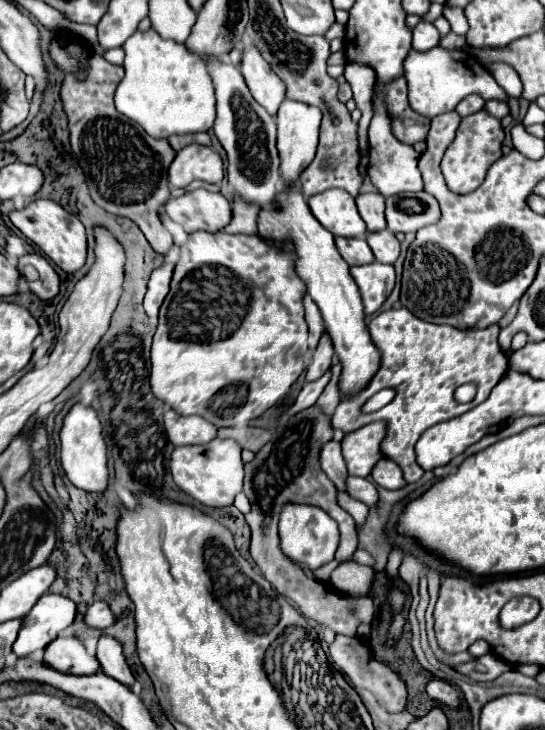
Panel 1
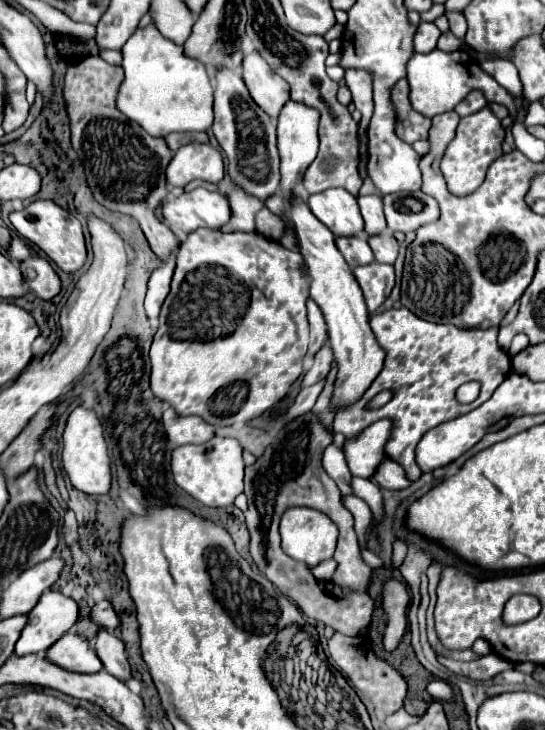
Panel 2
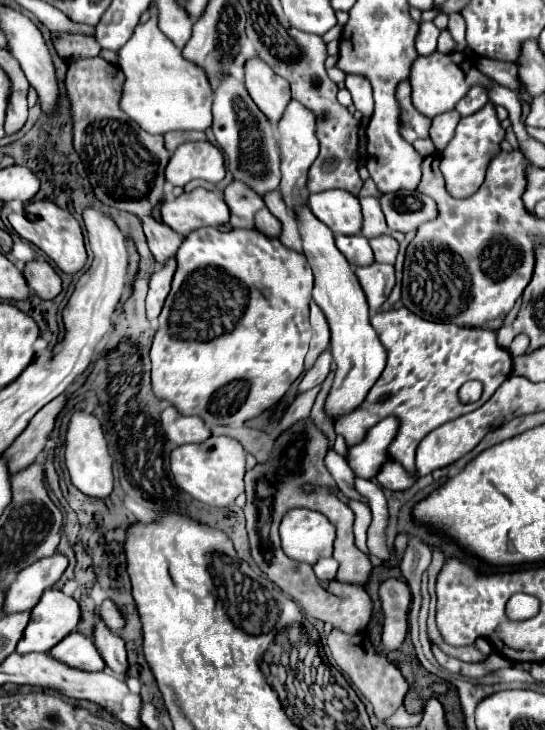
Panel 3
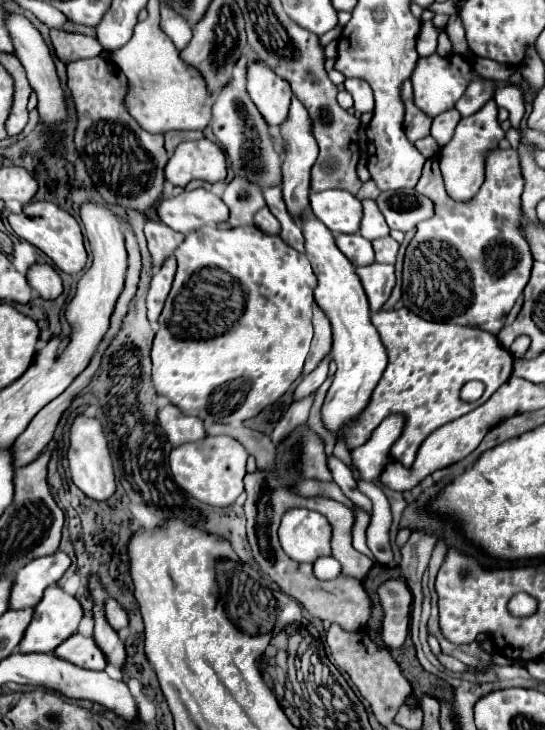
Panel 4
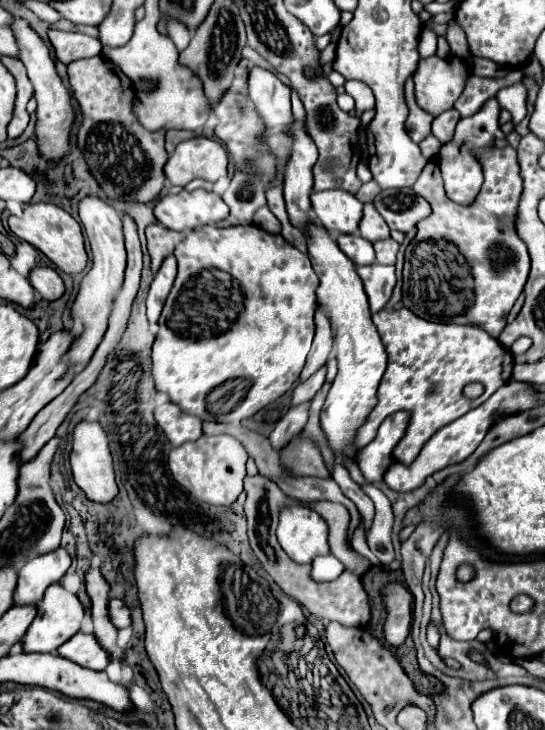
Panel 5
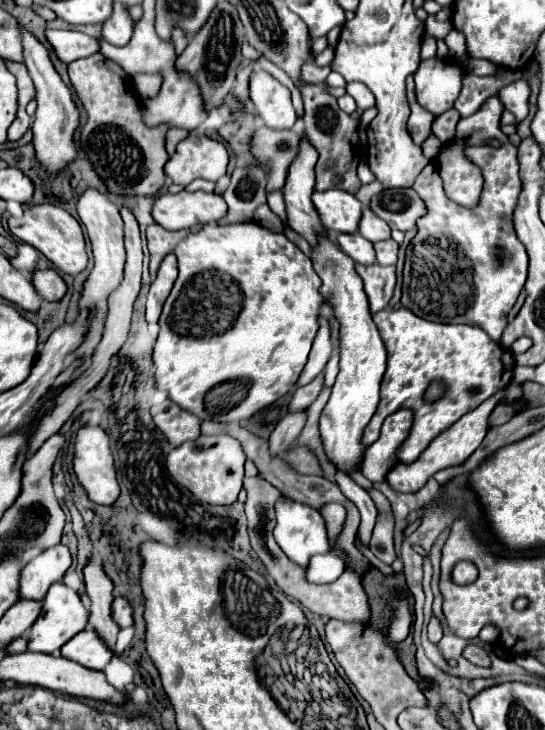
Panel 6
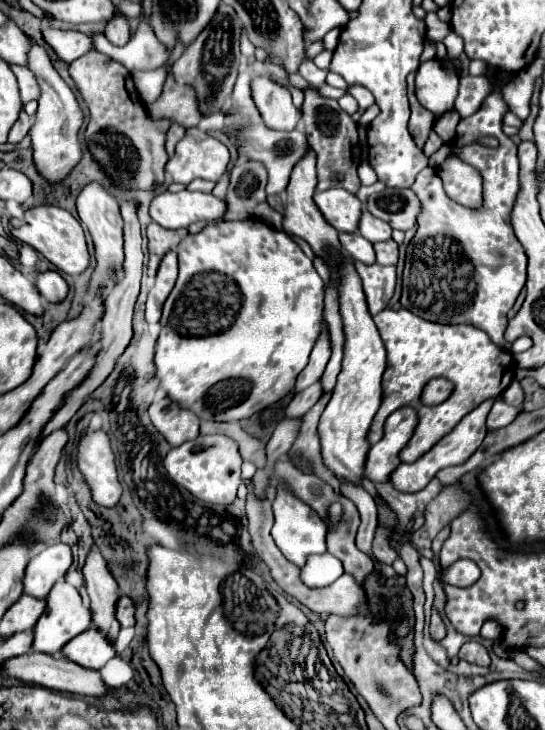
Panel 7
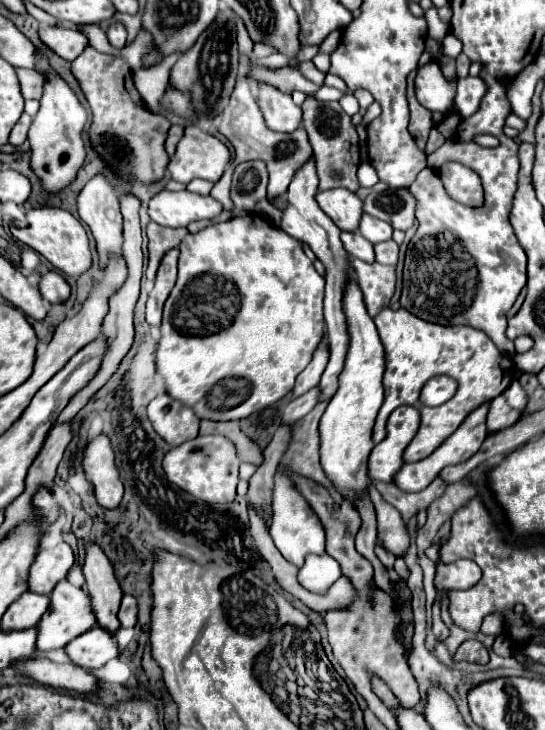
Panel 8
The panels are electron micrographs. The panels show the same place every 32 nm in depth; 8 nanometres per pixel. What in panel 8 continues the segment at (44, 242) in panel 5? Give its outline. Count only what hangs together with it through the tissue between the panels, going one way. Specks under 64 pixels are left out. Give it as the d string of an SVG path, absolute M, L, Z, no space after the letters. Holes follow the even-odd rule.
M40 206L26 212L24 220L14 220L10 224L10 232L16 240L28 244L36 252L40 252L50 264L54 264L58 270L62 270L68 276L80 276L86 272L92 264L92 254L88 248L88 236L82 224L66 210L52 208L52 206Z

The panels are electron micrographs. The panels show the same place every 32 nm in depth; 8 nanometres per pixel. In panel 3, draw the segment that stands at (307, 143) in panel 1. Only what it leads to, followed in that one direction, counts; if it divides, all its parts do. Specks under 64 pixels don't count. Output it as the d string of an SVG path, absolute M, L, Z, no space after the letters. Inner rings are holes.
M290 100L288 108L284 110L284 116L278 122L278 146L280 146L280 156L282 156L280 194L290 208L296 208L300 204L306 204L302 188L306 184L306 172L318 156L316 116L312 116L312 110L304 108L304 104L300 104L298 100Z

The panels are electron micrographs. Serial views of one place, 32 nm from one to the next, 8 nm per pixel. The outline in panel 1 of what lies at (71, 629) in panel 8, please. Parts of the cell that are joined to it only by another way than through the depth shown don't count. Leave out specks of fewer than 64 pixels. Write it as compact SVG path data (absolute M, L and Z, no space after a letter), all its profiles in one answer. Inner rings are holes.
M44 594L24 618L12 646L16 656L44 650L60 630L68 628L76 616L76 604L62 594Z

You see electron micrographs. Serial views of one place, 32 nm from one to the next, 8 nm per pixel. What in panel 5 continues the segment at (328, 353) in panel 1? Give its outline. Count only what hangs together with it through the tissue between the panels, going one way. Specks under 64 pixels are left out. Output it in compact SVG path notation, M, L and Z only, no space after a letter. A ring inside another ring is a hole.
M326 366L320 368L320 372L312 374L308 380L300 382L294 392L292 392L292 404L302 404L302 402L310 402L314 398L314 394L320 390L320 386L326 380Z

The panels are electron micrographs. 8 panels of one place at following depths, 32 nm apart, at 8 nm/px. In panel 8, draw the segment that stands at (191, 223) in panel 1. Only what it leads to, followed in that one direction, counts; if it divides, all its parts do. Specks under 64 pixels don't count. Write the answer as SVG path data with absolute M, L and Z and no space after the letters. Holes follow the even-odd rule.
M162 190L150 200L148 214L160 226L182 228L196 220L212 220L220 216L222 210L224 206L212 196L194 194L188 190L182 192Z

